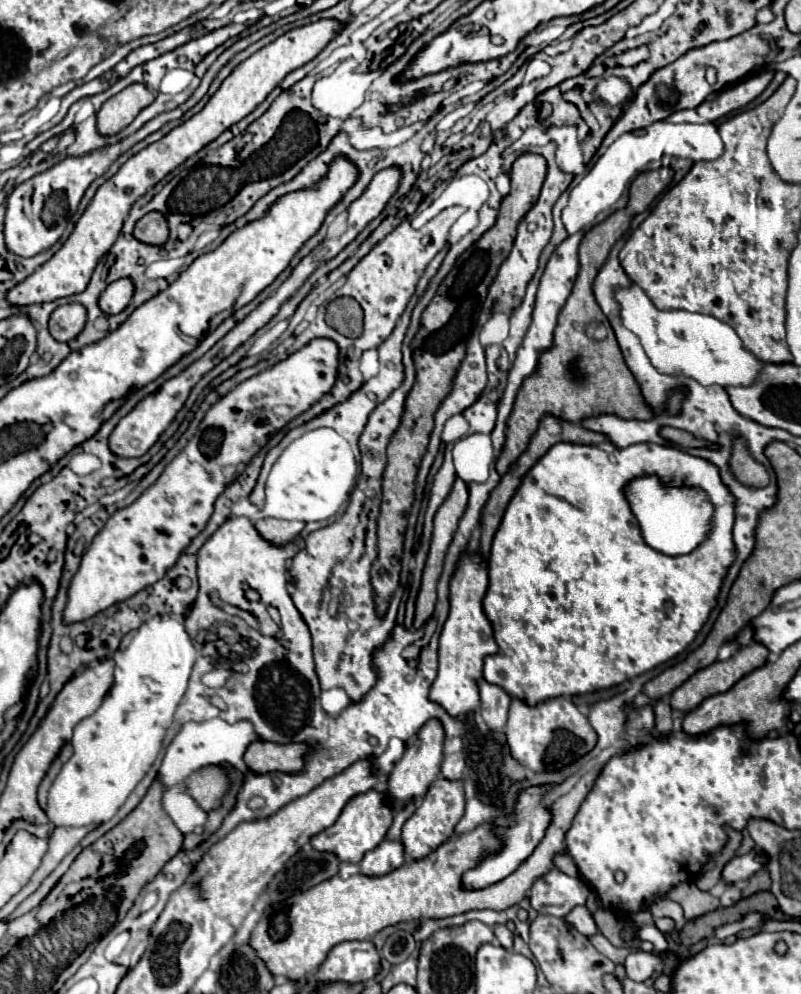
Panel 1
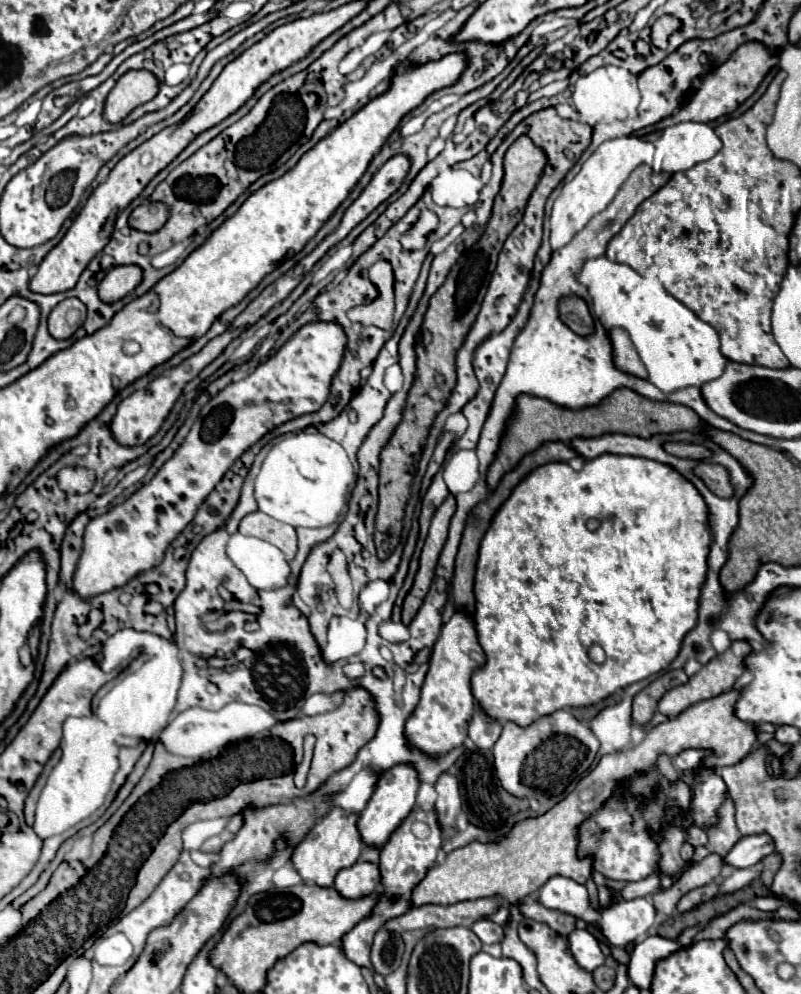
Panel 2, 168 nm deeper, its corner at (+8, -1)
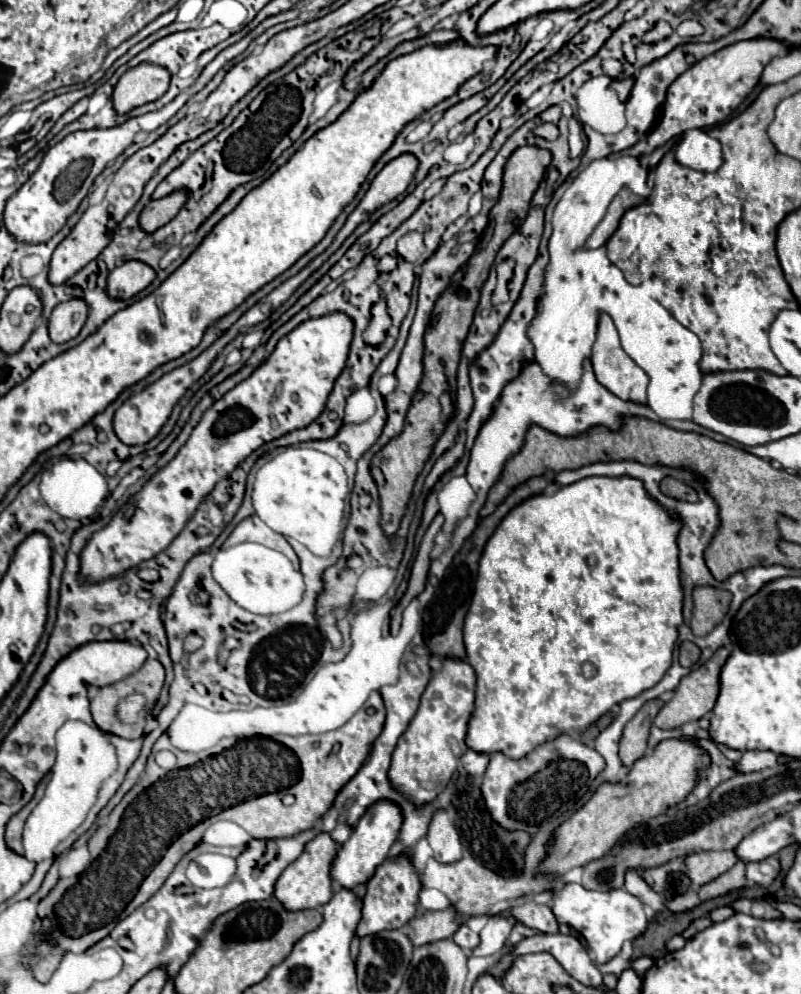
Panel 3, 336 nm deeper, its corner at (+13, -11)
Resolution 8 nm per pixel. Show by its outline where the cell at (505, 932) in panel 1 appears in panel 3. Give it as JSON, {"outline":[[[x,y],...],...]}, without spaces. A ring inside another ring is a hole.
{"outline":[[[462,925],[462,927],[454,933],[452,939],[454,939],[464,951],[468,951],[468,953],[480,945],[480,935],[474,933],[474,931],[470,931],[466,925]]]}

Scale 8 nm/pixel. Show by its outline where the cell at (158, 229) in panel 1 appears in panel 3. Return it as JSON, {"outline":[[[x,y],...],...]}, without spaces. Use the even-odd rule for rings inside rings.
{"outline":[[[172,193],[170,197],[150,201],[140,215],[140,229],[146,233],[154,233],[156,229],[172,221],[184,203],[186,203],[186,193]]]}

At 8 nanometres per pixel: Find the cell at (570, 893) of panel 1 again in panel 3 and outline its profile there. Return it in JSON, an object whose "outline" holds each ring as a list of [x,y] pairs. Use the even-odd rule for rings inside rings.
{"outline":[[[566,883],[562,889],[554,893],[552,913],[560,923],[574,927],[586,939],[588,949],[596,957],[596,963],[606,963],[608,959],[618,955],[624,941],[634,941],[648,927],[648,919],[644,915],[640,899],[632,897],[624,889],[586,891],[578,883]]]}

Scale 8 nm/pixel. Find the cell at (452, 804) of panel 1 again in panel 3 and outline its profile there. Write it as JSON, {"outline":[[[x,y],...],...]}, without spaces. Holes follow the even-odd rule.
{"outline":[[[406,853],[386,859],[368,881],[368,891],[362,907],[362,921],[358,923],[356,935],[362,939],[370,933],[380,933],[384,929],[404,927],[418,911],[418,893],[422,889],[420,873]]]}

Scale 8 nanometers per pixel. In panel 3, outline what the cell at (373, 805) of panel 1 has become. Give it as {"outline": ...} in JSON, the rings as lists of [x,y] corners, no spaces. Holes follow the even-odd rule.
{"outline":[[[320,833],[316,835],[302,851],[302,855],[292,861],[282,875],[276,881],[276,889],[274,895],[278,901],[282,901],[282,905],[286,905],[286,909],[290,911],[298,911],[298,909],[318,909],[322,905],[326,905],[326,901],[330,901],[332,897],[332,877],[330,877],[330,869],[332,869],[332,861],[338,853],[340,845],[330,837],[330,833]]]}

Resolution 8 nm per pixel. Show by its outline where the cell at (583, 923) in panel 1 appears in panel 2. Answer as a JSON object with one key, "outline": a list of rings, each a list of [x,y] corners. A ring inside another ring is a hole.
{"outline":[[[575,929],[571,935],[567,935],[567,943],[575,963],[579,963],[579,967],[583,967],[585,971],[593,971],[605,963],[599,941],[587,929]]]}

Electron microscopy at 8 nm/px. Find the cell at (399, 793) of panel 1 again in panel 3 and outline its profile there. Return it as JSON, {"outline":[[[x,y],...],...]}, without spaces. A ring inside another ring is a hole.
{"outline":[[[380,799],[380,801],[372,803],[368,807],[368,811],[360,817],[360,821],[356,823],[350,839],[338,851],[338,855],[332,863],[332,879],[338,885],[348,887],[348,889],[354,889],[358,883],[366,883],[374,875],[376,867],[386,859],[386,855],[390,851],[390,845],[398,839],[402,821],[404,821],[402,809],[394,801]]]}

